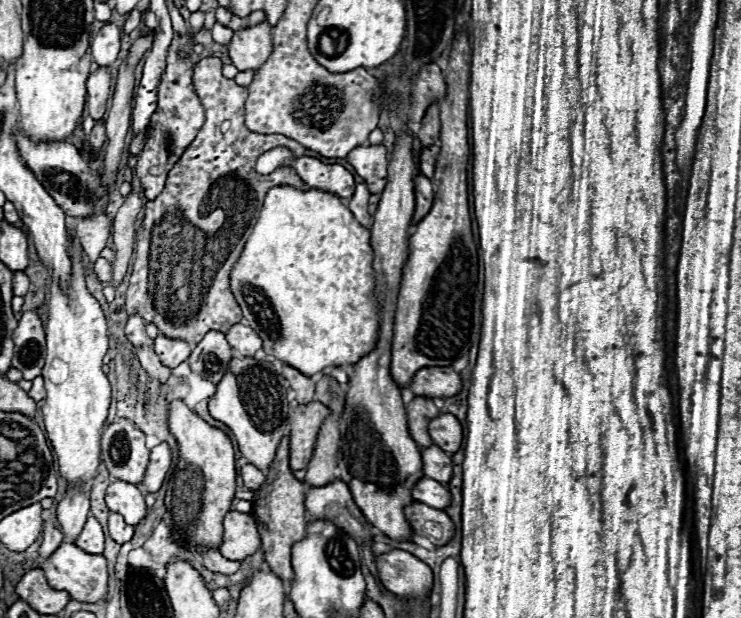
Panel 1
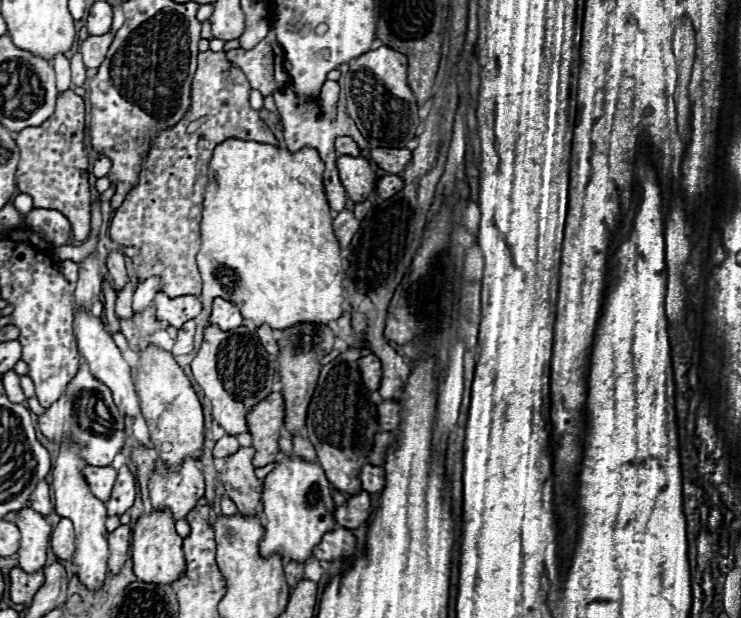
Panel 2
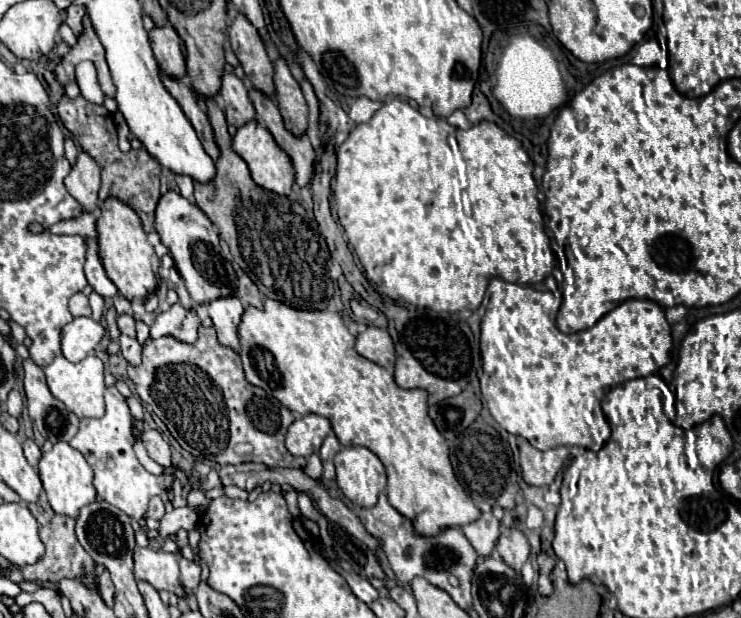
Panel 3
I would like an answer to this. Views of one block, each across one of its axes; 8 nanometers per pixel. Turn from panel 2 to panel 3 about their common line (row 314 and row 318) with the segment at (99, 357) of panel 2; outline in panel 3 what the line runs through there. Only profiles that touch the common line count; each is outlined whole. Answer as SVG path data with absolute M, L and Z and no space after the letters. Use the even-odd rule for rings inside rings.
M86 316L74 318L70 324L64 326L62 354L70 362L80 362L82 358L86 358L96 350L104 334L106 334L104 326L94 318L86 318Z

